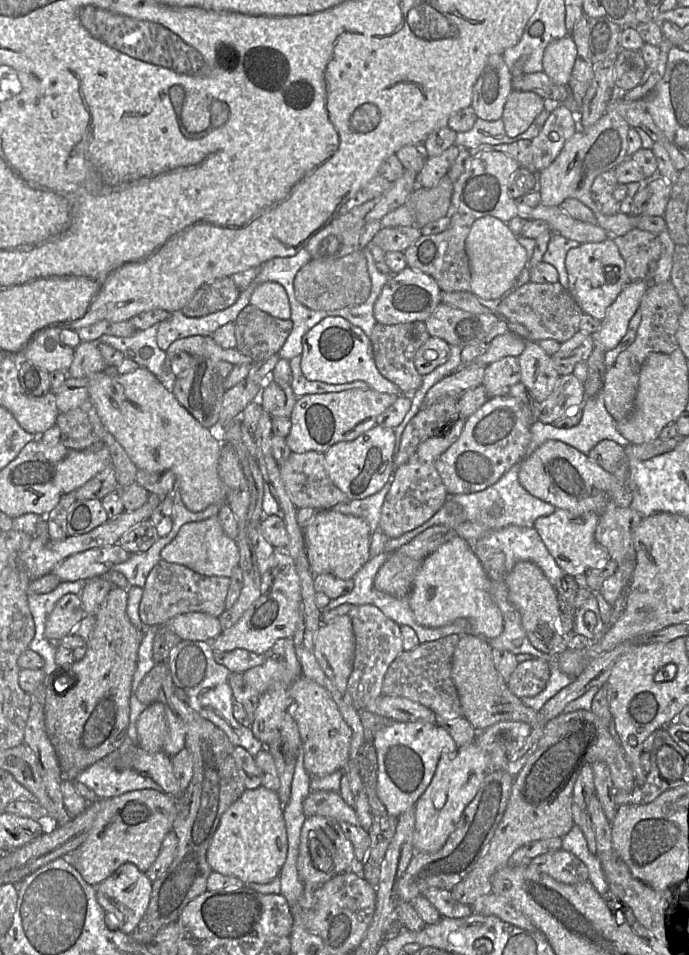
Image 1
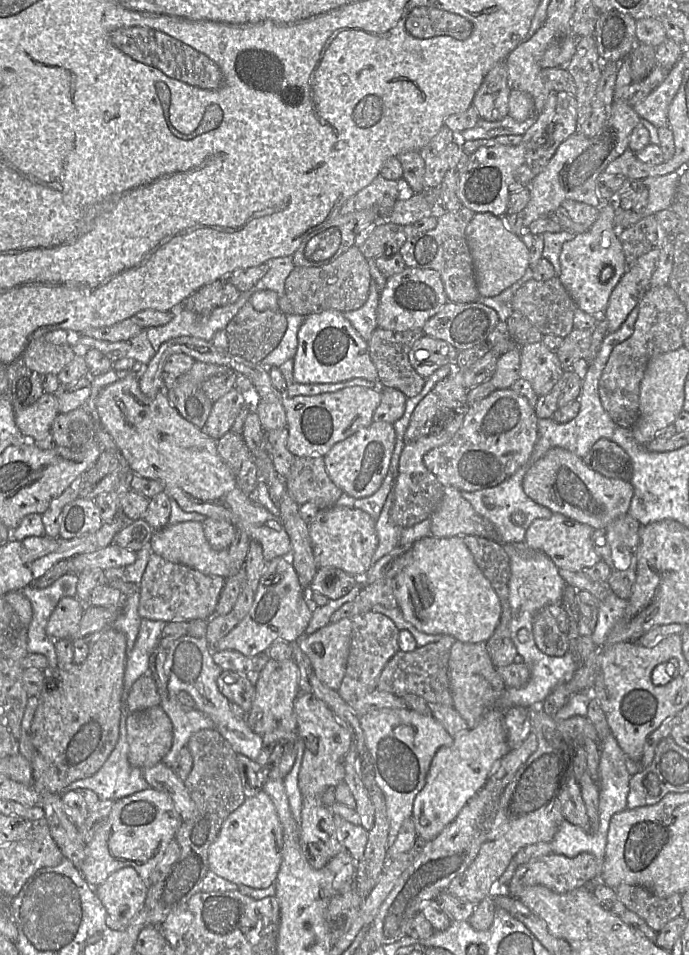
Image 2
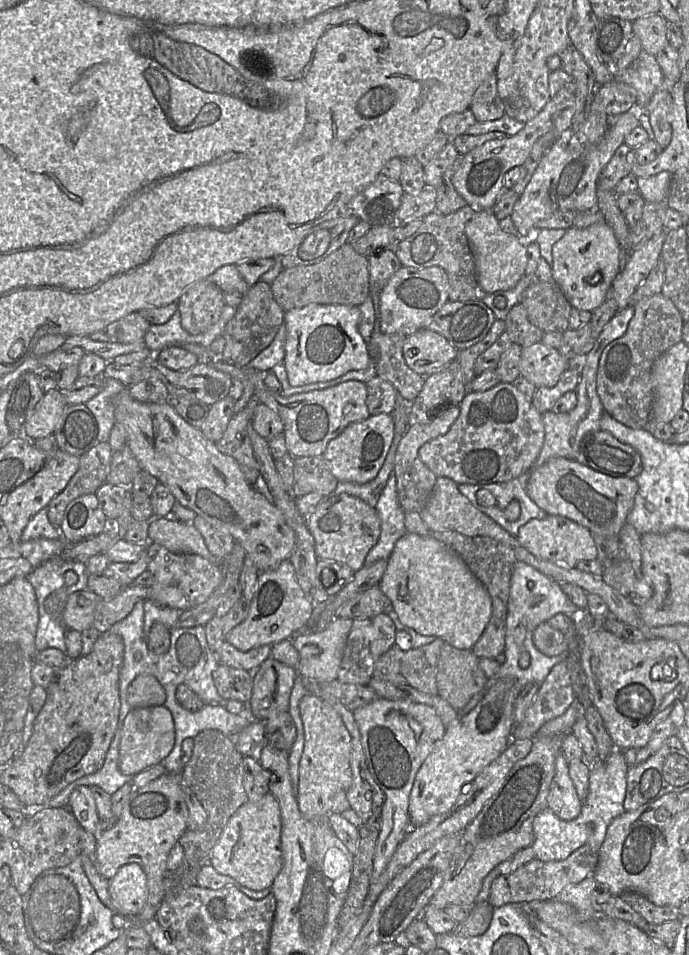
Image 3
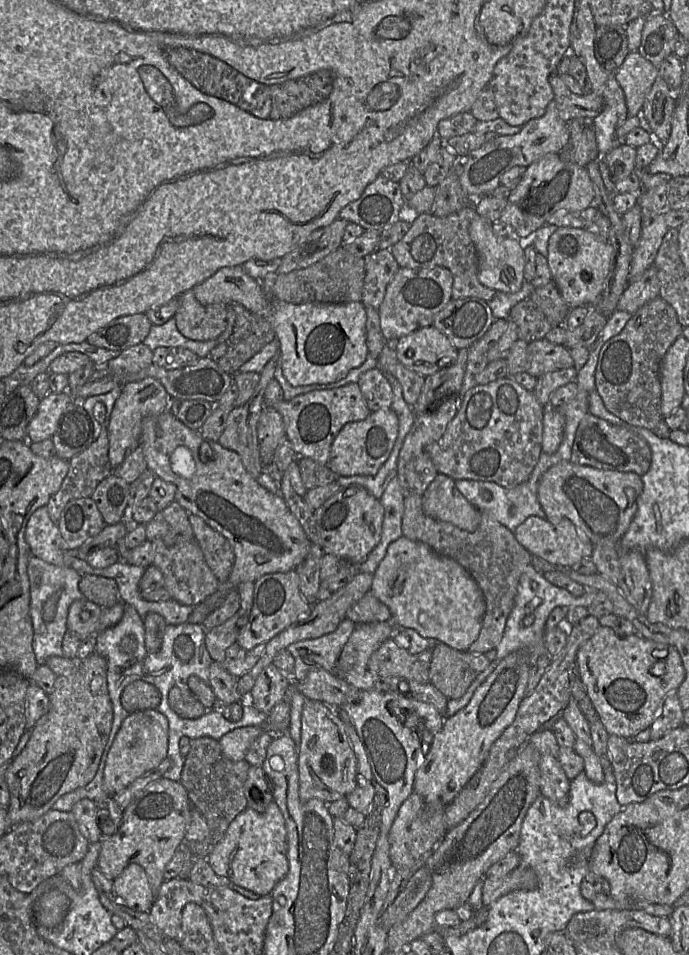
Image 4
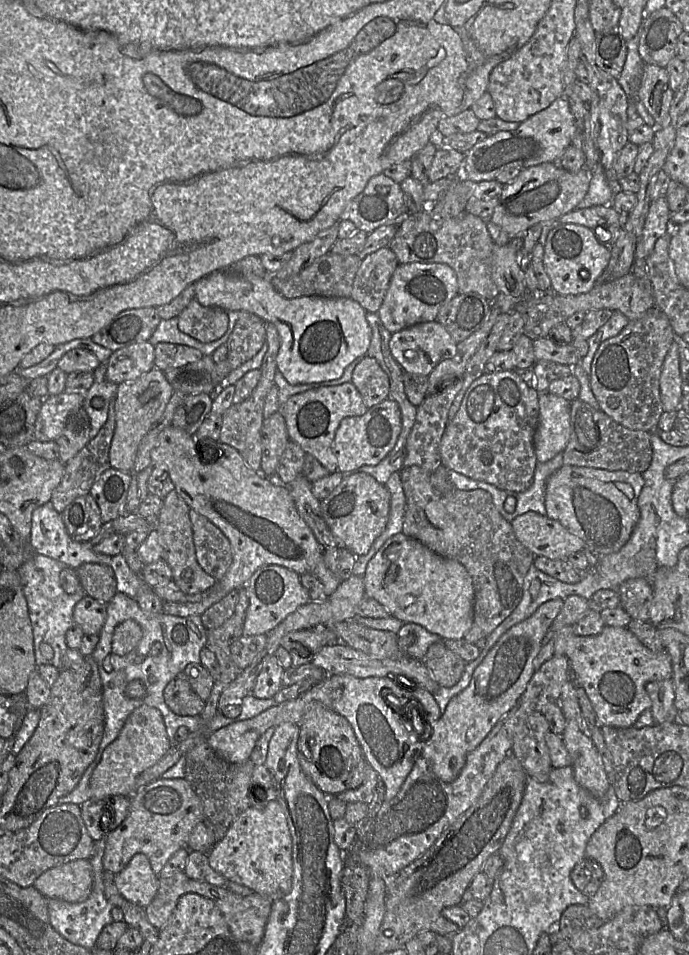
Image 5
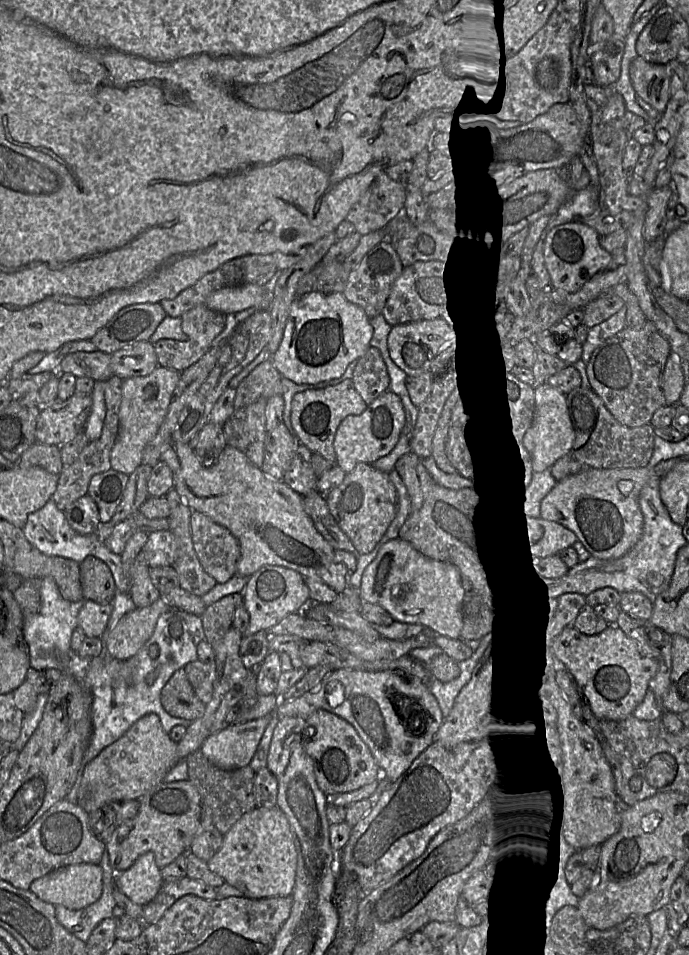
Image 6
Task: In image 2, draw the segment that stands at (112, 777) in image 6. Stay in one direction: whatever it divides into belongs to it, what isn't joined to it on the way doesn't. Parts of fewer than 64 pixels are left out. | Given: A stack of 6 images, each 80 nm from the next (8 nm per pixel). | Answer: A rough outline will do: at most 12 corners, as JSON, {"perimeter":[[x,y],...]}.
{"perimeter":[[161,705],[130,713],[128,759],[152,767],[171,749]]}

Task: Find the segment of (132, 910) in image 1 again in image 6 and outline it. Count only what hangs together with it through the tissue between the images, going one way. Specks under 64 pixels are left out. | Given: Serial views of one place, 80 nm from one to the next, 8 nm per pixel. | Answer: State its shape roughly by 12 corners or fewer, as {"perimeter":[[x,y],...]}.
{"perimeter":[[153,852],[116,874],[115,887],[141,906],[163,883]]}

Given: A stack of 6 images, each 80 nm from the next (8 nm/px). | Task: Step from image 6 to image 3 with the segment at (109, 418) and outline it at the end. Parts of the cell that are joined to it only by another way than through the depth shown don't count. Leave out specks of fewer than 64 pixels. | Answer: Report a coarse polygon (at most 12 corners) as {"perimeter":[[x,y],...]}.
{"perimeter":[[99,442],[80,456],[77,472],[47,506],[59,528],[67,505],[106,482],[113,451]]}

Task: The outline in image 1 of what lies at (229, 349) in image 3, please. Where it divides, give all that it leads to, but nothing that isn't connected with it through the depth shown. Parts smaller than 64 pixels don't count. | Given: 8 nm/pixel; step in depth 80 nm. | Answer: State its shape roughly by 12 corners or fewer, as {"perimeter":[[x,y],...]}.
{"perimeter":[[247,305],[237,315],[235,349],[255,362],[279,352],[290,319]]}

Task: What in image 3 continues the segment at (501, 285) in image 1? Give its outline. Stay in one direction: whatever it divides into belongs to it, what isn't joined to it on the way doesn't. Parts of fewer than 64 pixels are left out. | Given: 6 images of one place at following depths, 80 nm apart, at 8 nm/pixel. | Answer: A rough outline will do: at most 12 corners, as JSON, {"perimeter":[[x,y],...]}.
{"perimeter":[[477,211],[465,235],[488,294],[525,275],[526,241]]}

